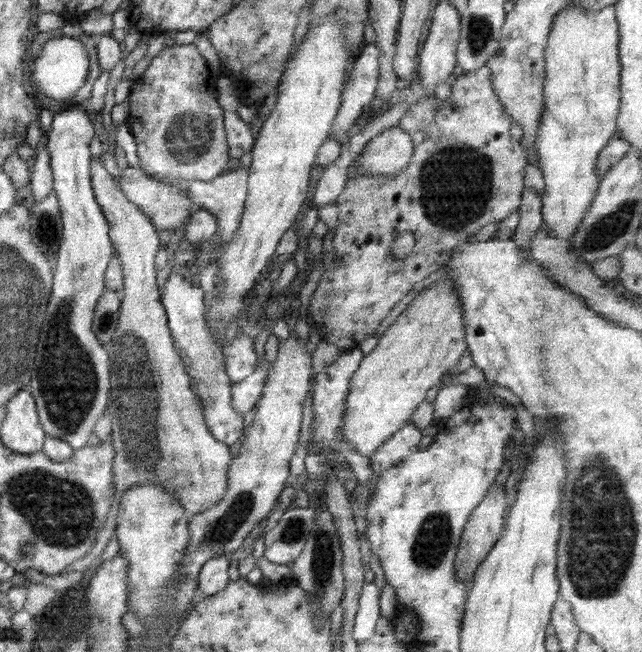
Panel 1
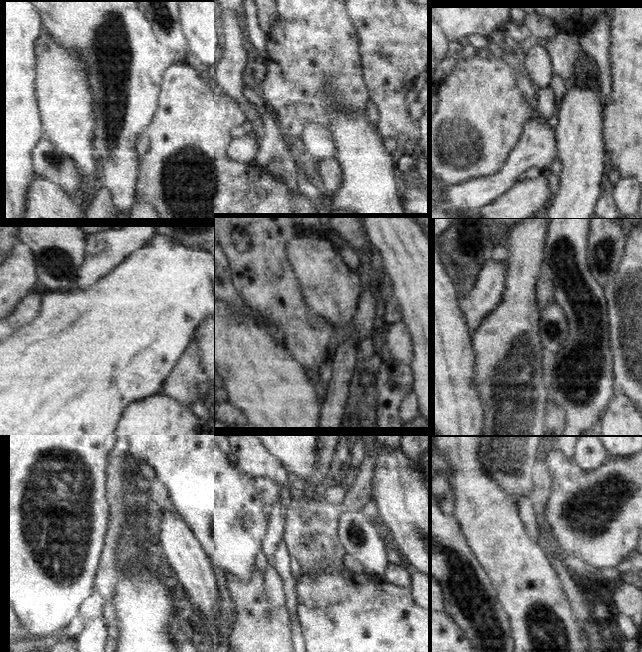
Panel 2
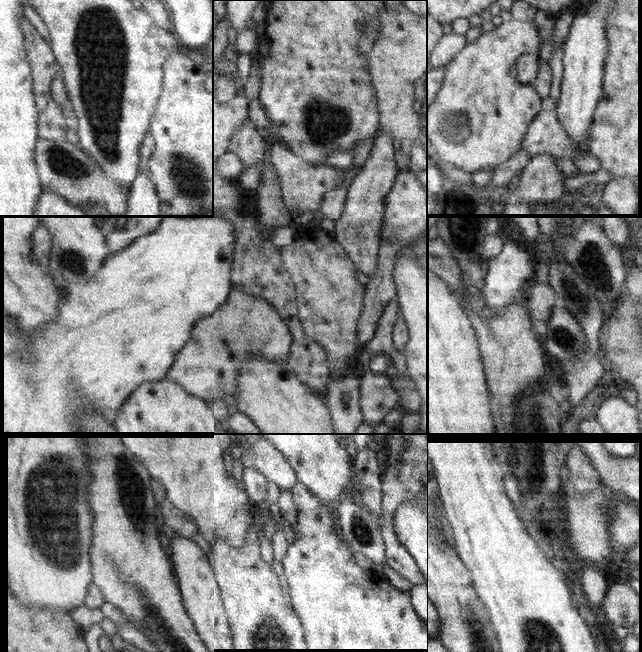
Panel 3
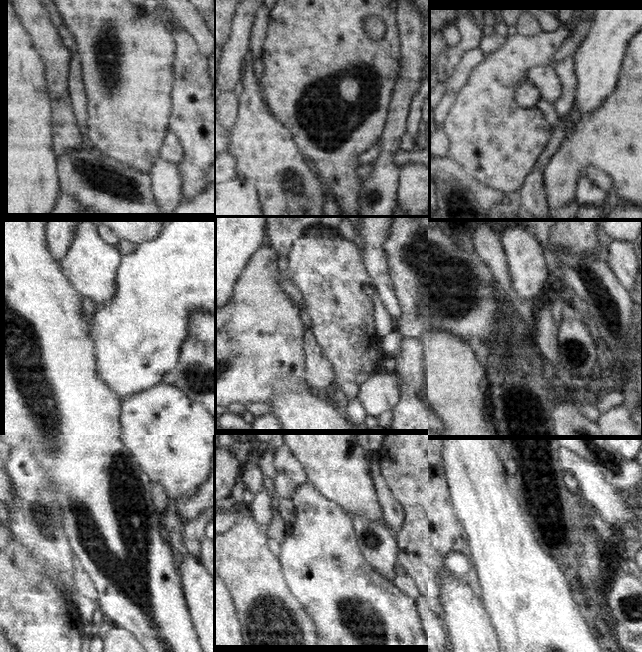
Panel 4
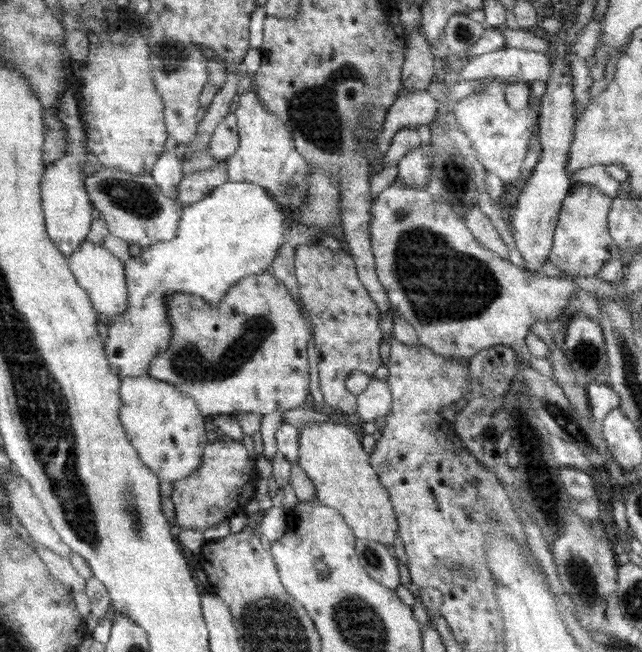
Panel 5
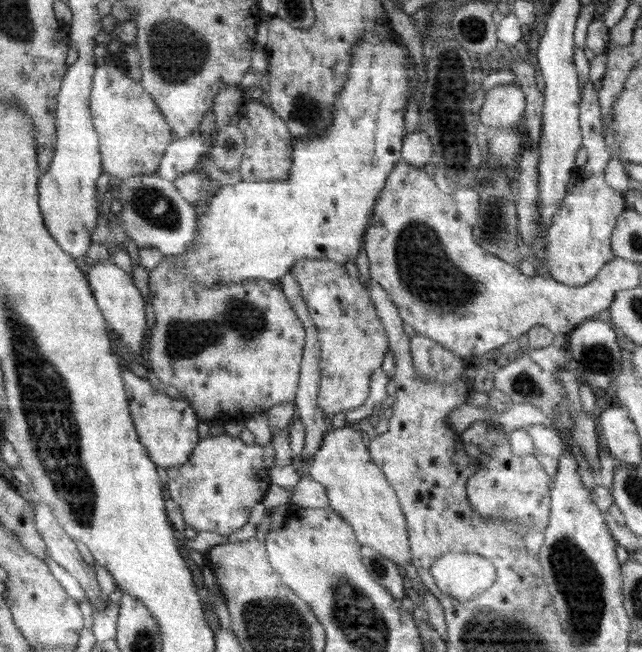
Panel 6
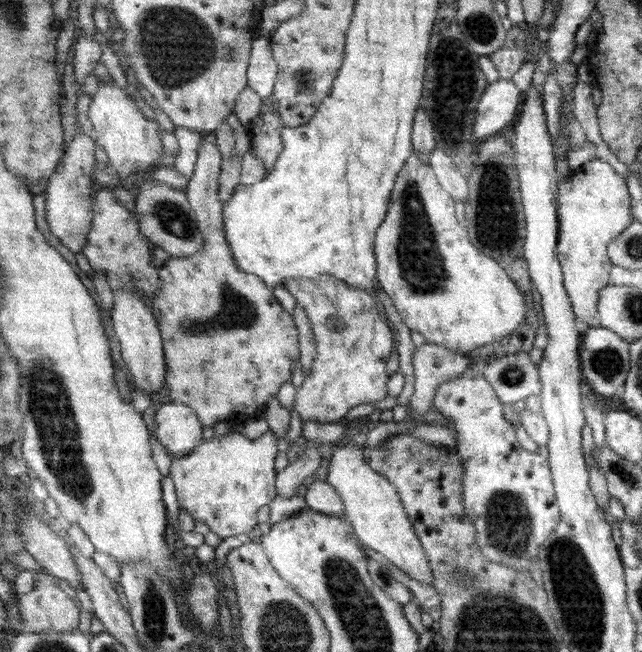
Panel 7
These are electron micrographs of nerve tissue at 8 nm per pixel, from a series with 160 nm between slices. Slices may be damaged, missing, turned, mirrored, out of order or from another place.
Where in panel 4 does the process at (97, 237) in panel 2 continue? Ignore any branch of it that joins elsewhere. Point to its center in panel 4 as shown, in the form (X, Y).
(168, 179)

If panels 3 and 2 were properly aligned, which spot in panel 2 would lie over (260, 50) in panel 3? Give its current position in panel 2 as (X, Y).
(260, 45)

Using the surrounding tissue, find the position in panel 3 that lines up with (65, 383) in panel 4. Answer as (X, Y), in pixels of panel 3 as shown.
(63, 376)

